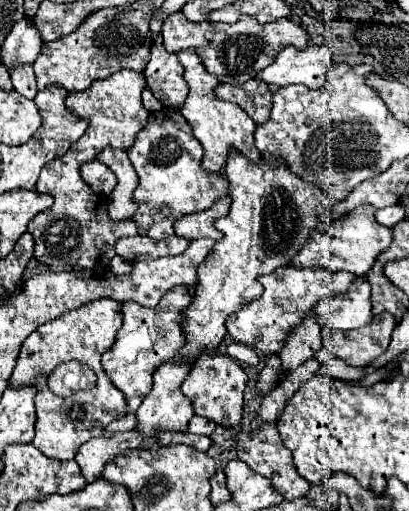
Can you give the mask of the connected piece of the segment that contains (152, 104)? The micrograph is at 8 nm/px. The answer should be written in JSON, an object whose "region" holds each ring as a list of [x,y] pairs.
{"region":[[[147,87],[143,89],[142,102],[144,107],[152,113],[159,112],[163,108],[161,103],[153,96]]]}

